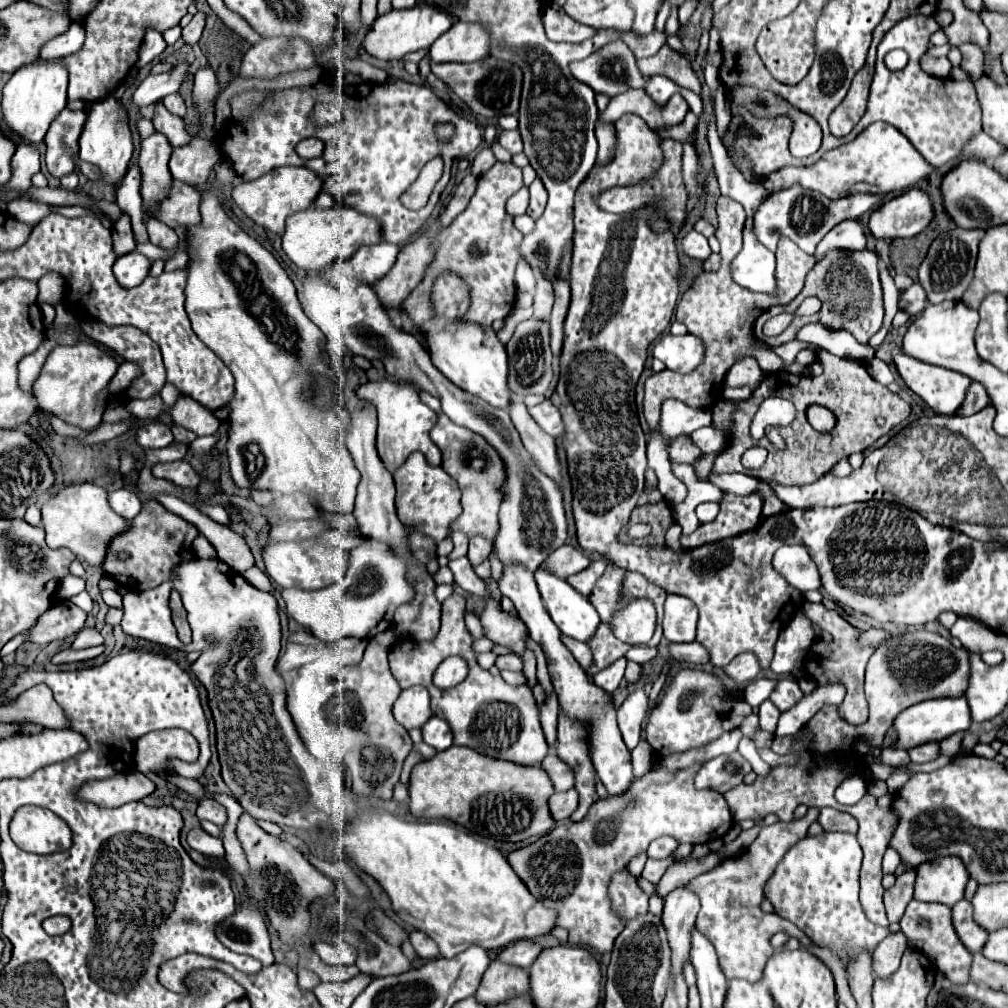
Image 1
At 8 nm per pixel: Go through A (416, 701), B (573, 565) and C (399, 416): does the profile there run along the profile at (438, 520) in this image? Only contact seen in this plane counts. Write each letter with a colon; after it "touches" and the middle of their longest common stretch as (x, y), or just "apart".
A: apart
B: apart
C: touches (422, 454)

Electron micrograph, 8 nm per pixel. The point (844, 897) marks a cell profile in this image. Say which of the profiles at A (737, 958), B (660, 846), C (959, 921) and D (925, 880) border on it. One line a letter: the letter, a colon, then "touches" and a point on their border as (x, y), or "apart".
A: touches (797, 927)
B: apart
C: apart
D: apart

